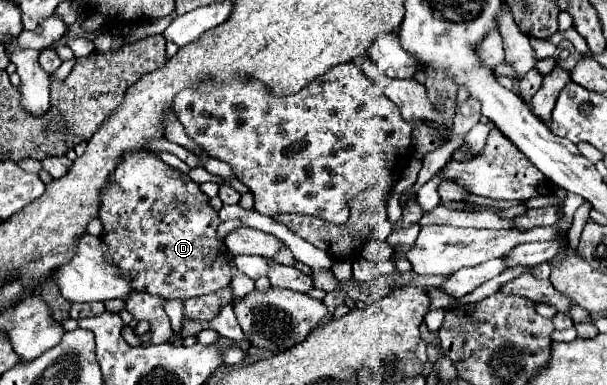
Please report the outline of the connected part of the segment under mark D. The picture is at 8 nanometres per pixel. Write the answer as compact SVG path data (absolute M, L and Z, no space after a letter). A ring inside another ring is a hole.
M148 151L128 153L102 191L100 221L104 225L102 241L108 245L106 257L110 257L122 273L132 277L136 291L154 293L164 299L190 299L228 287L232 281L232 255L226 253L224 241L218 239L220 217L208 201L198 183L166 165L158 155Z

